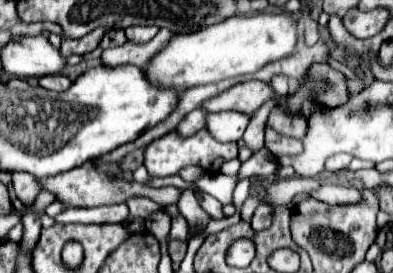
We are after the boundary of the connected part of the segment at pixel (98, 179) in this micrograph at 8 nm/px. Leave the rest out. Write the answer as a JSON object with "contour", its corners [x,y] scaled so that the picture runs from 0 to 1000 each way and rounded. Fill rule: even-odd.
{"contour":[[[219,590],[204,612],[188,612],[168,634],[137,641],[137,648],[112,648],[92,656],[107,700],[127,700],[142,714],[142,736],[163,744],[168,758],[254,758],[254,751],[290,751],[290,744],[321,744],[331,722],[377,722],[387,736],[402,736],[407,751],[438,751],[458,722],[458,692],[448,685],[412,685],[392,692],[351,663],[321,663],[310,648],[290,648],[275,626],[254,626],[234,590]]]}

